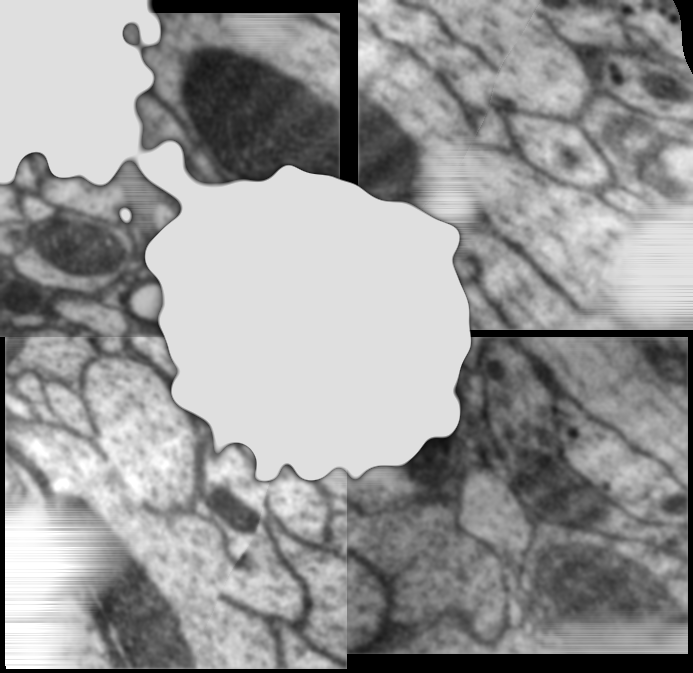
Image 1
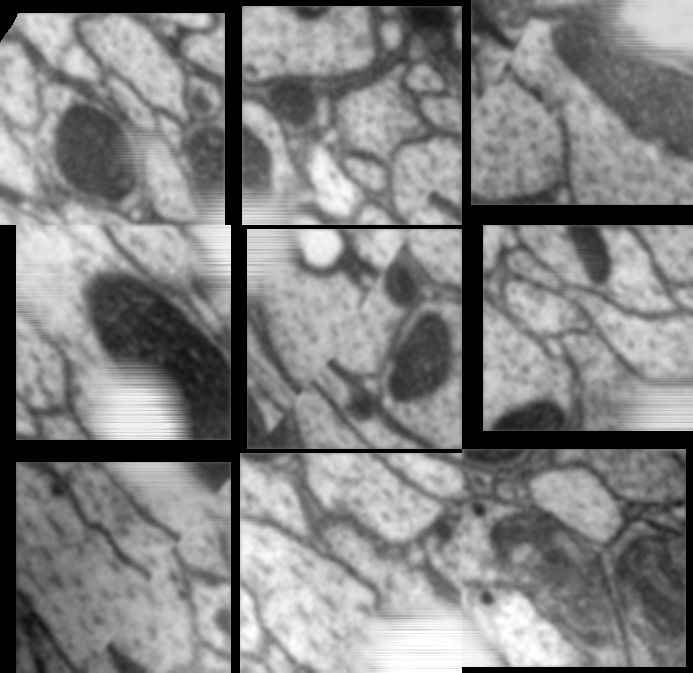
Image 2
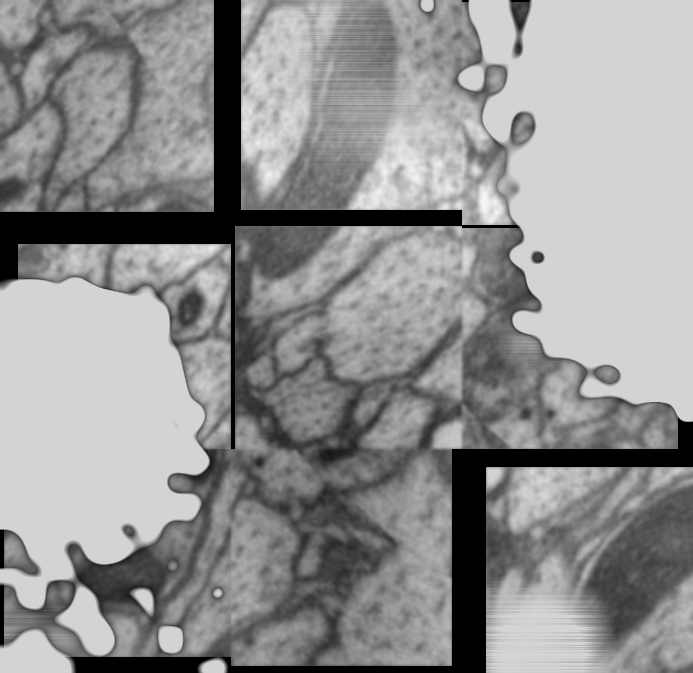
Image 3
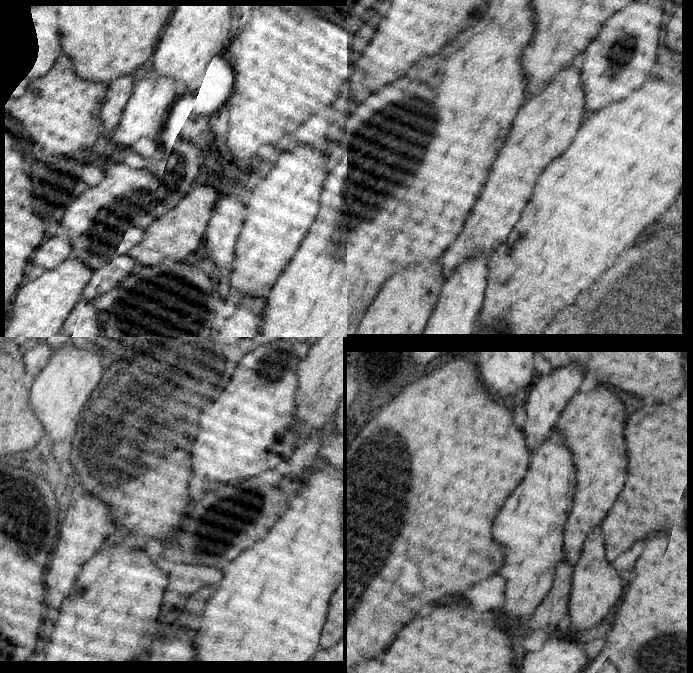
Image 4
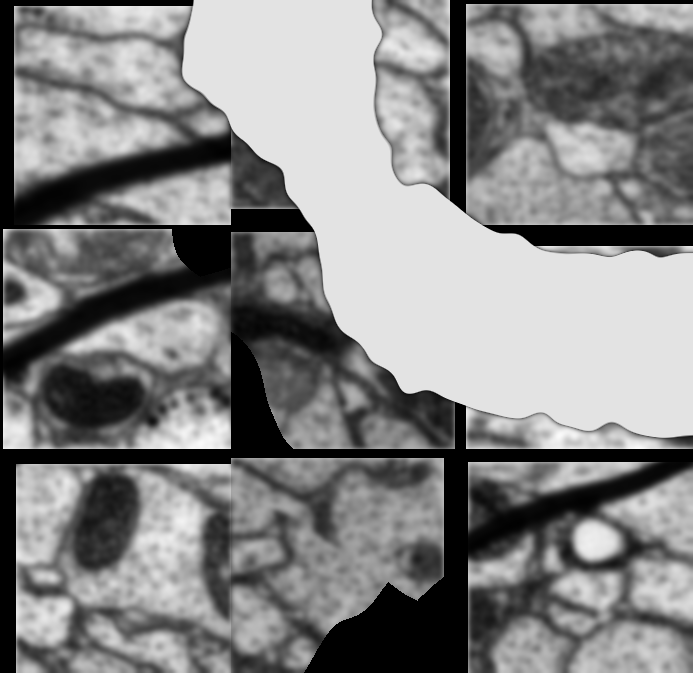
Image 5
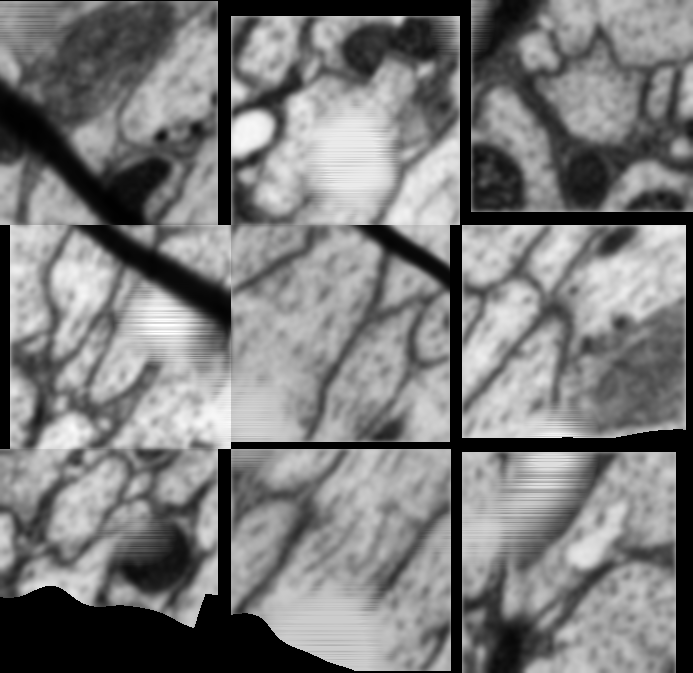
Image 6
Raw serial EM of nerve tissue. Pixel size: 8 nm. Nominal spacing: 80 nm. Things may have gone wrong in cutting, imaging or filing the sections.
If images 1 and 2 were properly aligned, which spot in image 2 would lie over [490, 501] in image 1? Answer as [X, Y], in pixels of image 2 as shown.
[556, 494]

